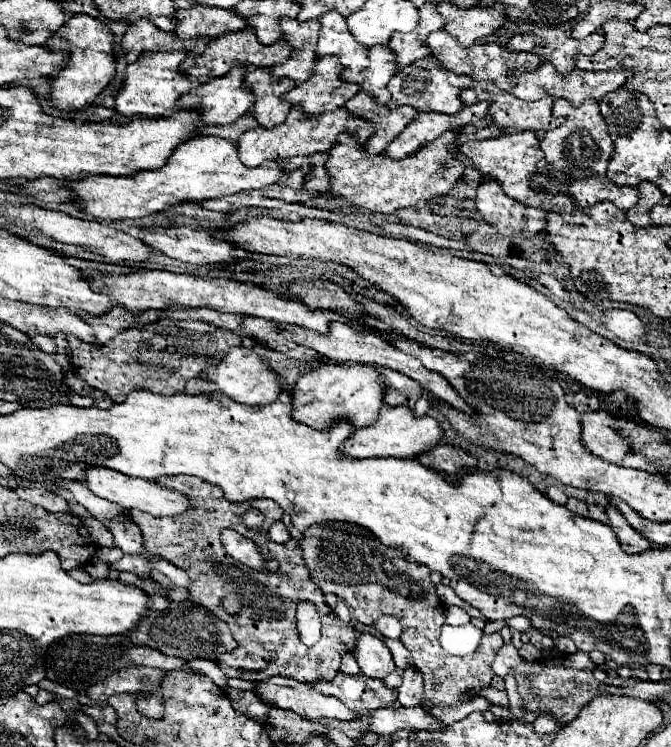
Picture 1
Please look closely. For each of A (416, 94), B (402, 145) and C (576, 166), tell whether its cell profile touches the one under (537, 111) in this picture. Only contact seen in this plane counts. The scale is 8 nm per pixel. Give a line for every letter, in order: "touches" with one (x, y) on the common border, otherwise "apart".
A: touches (460, 98)
B: touches (472, 104)
C: touches (555, 116)

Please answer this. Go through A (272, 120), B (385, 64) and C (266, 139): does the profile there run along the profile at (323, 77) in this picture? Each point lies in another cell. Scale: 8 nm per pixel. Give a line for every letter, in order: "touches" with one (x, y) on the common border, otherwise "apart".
A: touches (285, 99)
B: touches (340, 78)
C: touches (323, 113)

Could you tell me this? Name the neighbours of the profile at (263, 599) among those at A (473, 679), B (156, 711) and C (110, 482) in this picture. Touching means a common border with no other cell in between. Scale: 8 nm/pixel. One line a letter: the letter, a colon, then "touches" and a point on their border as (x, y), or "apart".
A: touches (308, 570)
B: apart
C: touches (168, 516)

